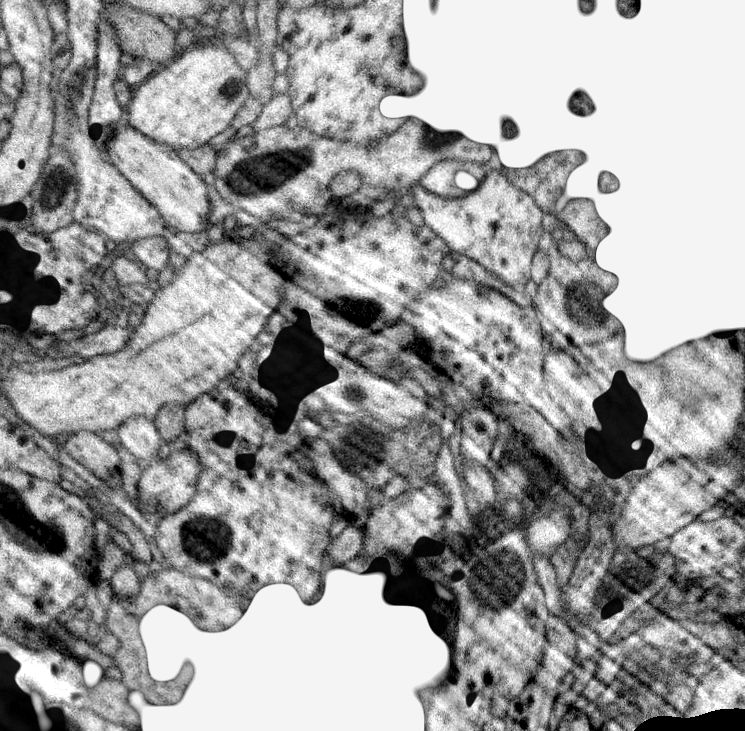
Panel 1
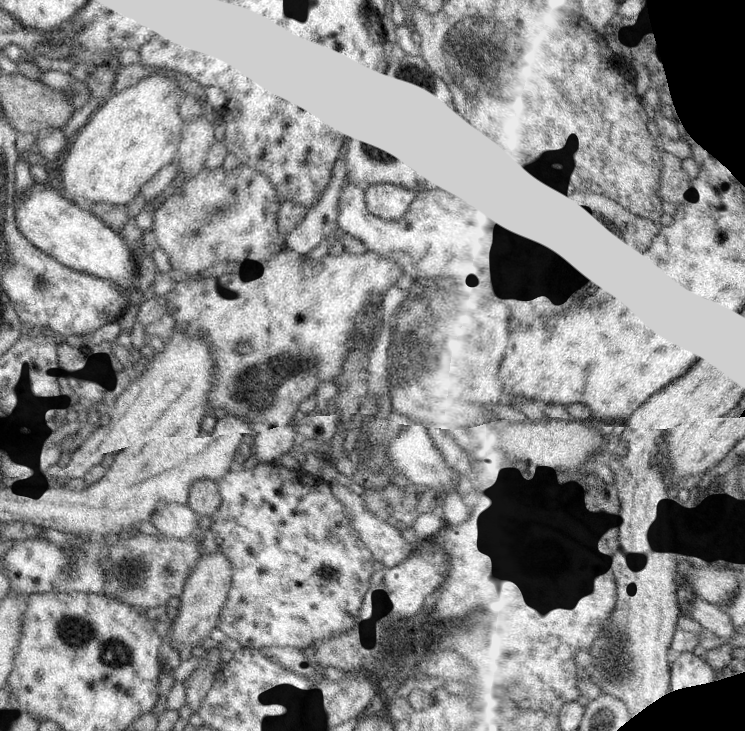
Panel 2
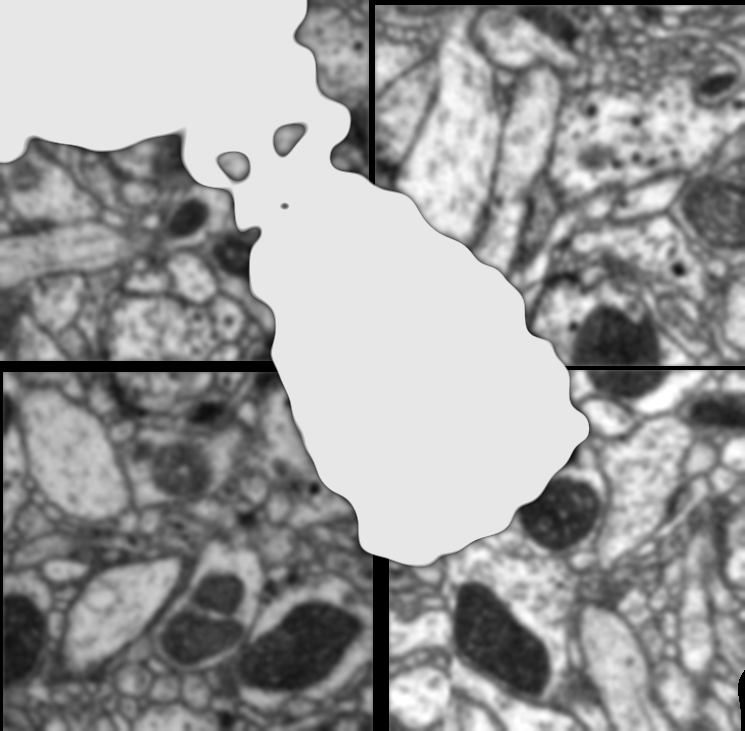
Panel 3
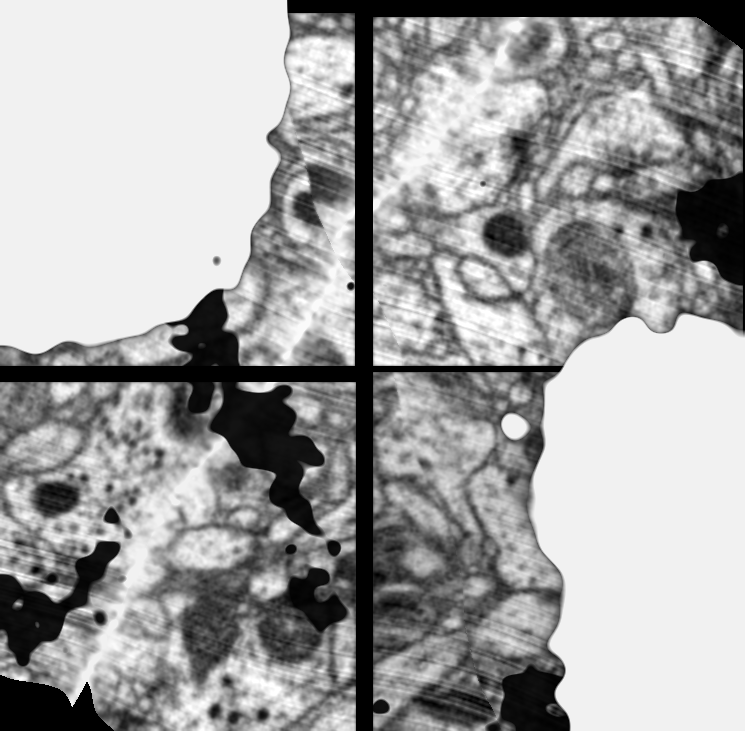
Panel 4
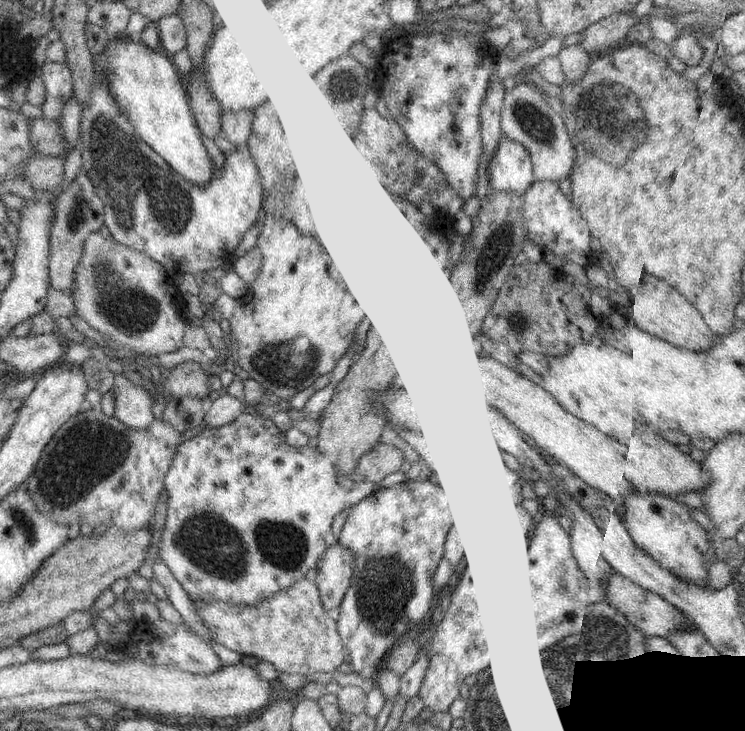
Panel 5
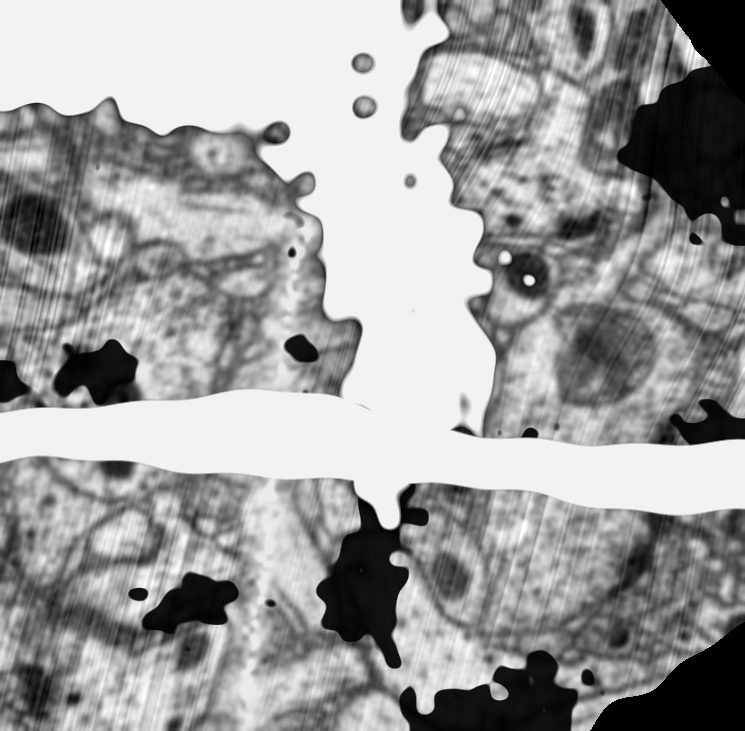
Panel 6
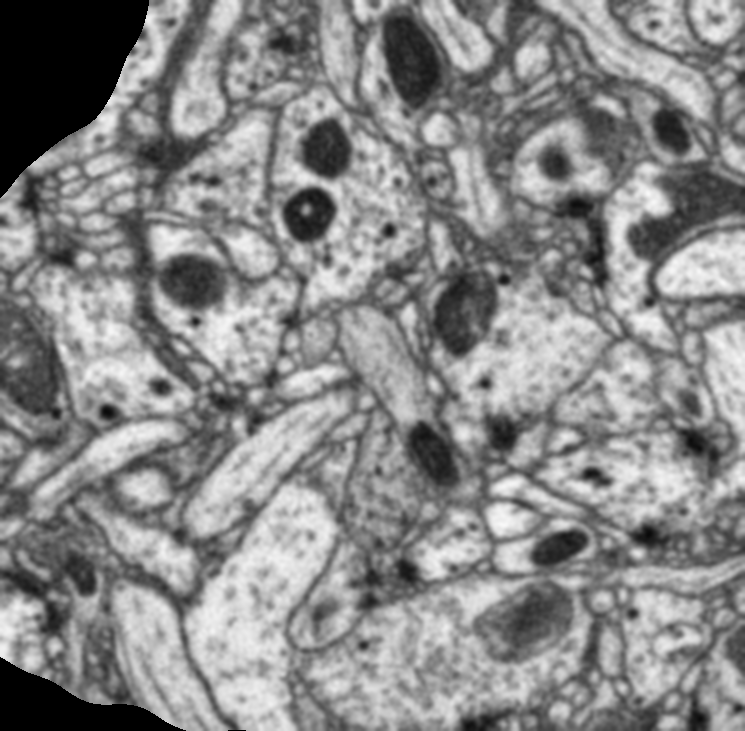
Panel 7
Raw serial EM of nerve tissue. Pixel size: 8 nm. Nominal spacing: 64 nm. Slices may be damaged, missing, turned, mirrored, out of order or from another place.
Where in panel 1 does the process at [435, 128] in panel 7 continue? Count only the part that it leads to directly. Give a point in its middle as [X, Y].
[139, 437]

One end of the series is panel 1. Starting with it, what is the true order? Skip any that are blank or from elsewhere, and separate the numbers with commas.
1, 4, 2, 6, 7, 5, 3

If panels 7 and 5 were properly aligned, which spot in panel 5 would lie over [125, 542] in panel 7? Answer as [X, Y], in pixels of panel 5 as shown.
[721, 525]

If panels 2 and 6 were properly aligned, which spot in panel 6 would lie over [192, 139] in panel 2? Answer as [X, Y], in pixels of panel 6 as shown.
[482, 131]

